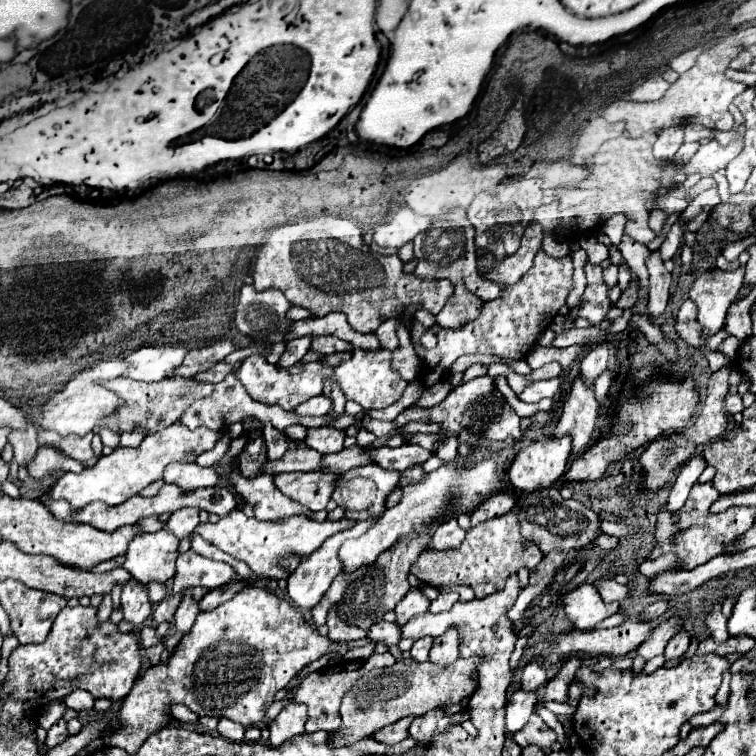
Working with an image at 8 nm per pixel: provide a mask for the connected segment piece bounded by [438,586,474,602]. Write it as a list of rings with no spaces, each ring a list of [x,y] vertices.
[[[442,586],[442,588],[438,588],[438,592],[442,592],[442,594],[444,594],[444,592],[458,592],[462,602],[474,600],[474,592],[472,592],[468,586]]]

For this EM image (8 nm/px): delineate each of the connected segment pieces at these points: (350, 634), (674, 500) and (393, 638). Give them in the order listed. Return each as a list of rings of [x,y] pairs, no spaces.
[[[334,604],[328,612],[328,638],[334,642],[350,642],[350,640],[360,640],[366,638],[366,632],[362,628],[356,626],[346,626],[340,618],[338,618],[338,604]]]
[[[696,454],[692,456],[680,470],[674,486],[672,486],[672,492],[670,492],[670,498],[668,498],[668,506],[670,510],[678,510],[680,506],[684,506],[692,486],[696,484],[698,476],[704,472],[706,468],[706,462],[704,462],[704,456],[702,454]]]
[[[378,620],[368,628],[368,638],[372,642],[380,642],[386,646],[394,646],[400,642],[400,626],[396,622]]]

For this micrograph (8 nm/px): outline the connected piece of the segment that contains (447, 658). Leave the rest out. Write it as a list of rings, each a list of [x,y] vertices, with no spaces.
[[[450,626],[442,636],[434,638],[434,646],[430,650],[430,662],[440,666],[448,666],[450,662],[456,662],[460,658],[458,644],[460,644],[458,630],[456,626]]]

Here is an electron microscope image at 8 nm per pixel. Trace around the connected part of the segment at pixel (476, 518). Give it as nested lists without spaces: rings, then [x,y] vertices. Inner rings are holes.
[[[496,492],[492,498],[488,498],[486,502],[482,502],[480,506],[474,508],[472,526],[476,526],[478,522],[486,522],[486,520],[508,514],[514,508],[514,504],[516,504],[516,500],[510,492]]]

